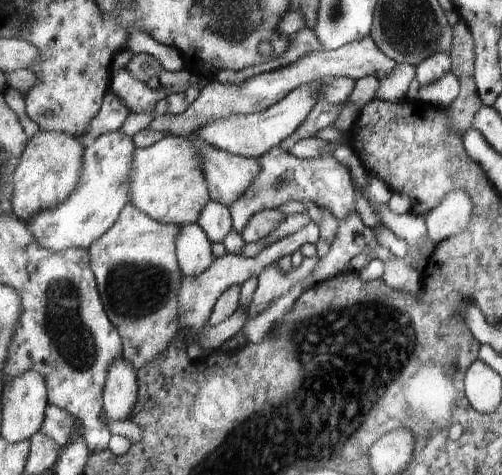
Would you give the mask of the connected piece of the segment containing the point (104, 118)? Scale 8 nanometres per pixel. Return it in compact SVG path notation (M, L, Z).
M110 91L105 98L105 107L101 113L91 122L88 132L96 140L106 133L117 133L118 129L123 125L123 122L129 117L131 111L125 107L120 99Z

